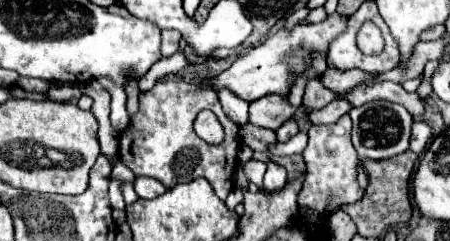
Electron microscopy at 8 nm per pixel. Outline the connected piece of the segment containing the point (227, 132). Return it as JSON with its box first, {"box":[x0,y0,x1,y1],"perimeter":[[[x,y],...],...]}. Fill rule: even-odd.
{"box":[120,82,240,200],"perimeter":[[[156,82],[154,88],[140,92],[138,112],[130,118],[128,128],[122,132],[120,140],[120,158],[134,170],[136,176],[150,176],[160,180],[166,188],[172,188],[180,182],[190,182],[198,176],[204,176],[212,186],[218,198],[226,200],[232,190],[232,166],[236,170],[238,158],[236,148],[240,144],[238,126],[226,118],[222,112],[220,100],[212,88],[188,82]],[[200,110],[212,110],[220,124],[224,126],[224,140],[220,144],[208,144],[196,136],[192,124]]]}

